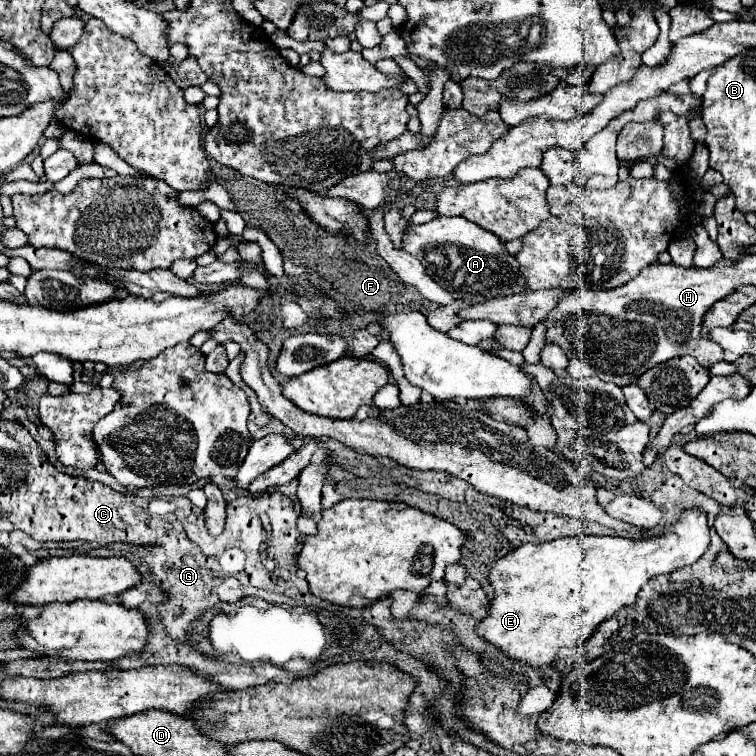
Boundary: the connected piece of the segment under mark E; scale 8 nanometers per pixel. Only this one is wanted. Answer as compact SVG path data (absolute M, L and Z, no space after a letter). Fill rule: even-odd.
M698 506L682 510L678 522L664 526L652 538L622 538L622 536L566 536L542 544L524 544L500 558L490 570L490 584L494 588L492 610L480 620L478 634L492 642L506 656L530 666L552 664L560 648L576 648L586 642L594 630L620 608L632 606L640 588L654 576L670 574L678 568L694 564L710 544L706 512Z

